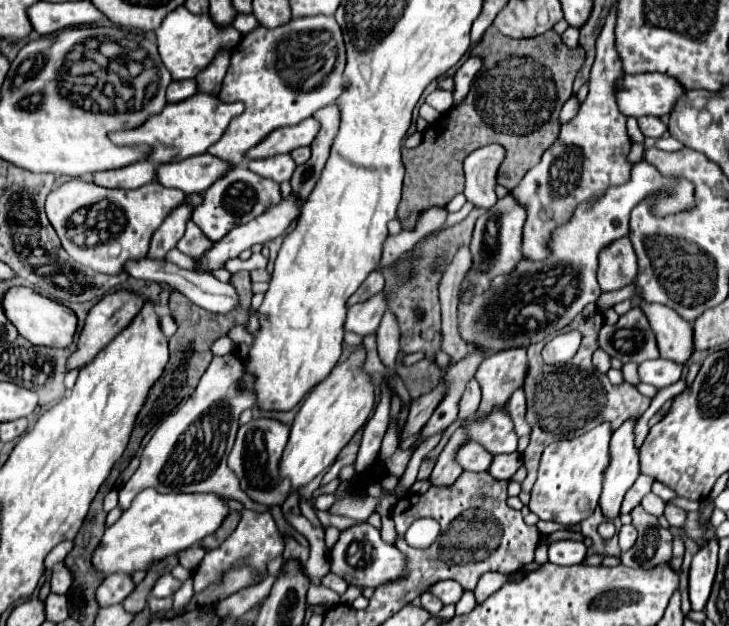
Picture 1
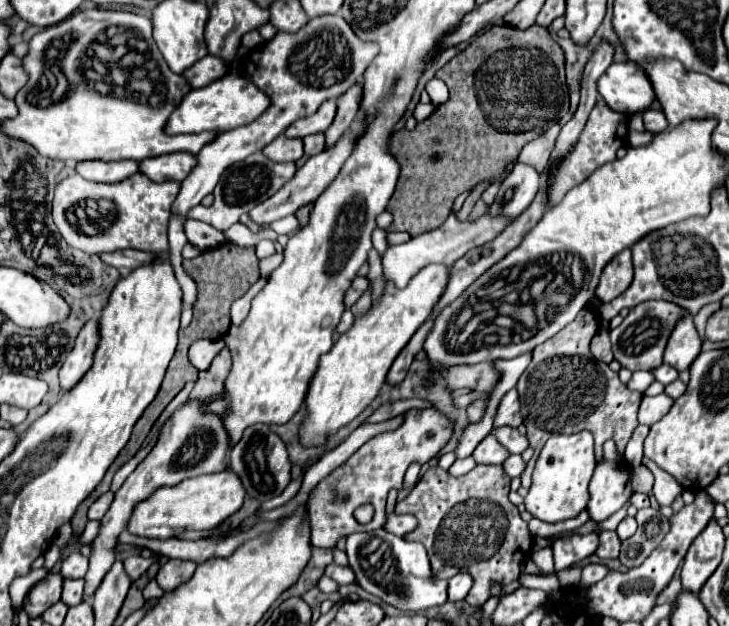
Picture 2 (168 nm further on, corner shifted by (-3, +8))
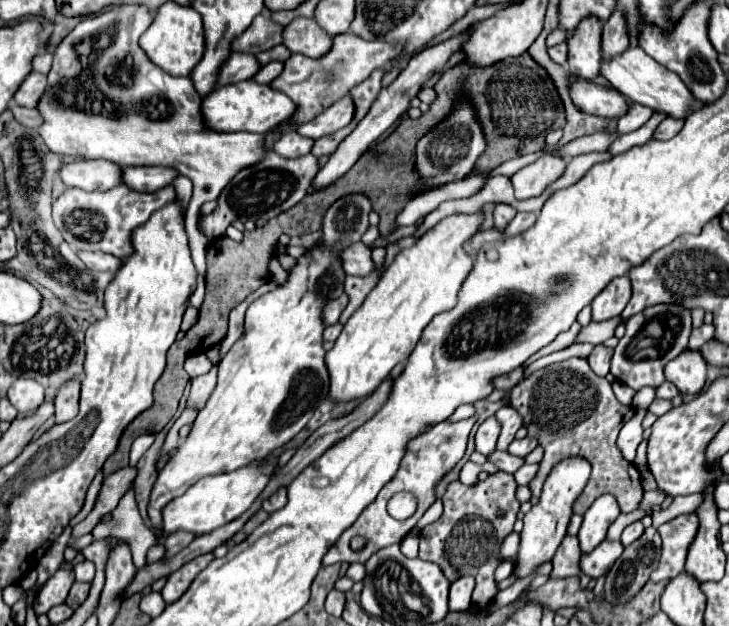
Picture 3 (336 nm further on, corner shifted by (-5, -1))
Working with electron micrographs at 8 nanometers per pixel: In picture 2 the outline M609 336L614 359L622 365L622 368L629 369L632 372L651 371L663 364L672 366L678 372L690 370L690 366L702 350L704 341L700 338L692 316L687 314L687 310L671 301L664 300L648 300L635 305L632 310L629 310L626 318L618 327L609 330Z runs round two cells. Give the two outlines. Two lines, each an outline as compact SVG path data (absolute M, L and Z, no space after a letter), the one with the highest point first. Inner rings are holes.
M648 300L635 305L615 329L609 330L614 359L622 368L635 371L651 371L663 365L663 354L677 321L687 315L687 310L671 301Z
M687 314L681 317L668 339L663 364L672 366L678 372L690 370L690 366L702 350L703 341L696 330L692 316Z

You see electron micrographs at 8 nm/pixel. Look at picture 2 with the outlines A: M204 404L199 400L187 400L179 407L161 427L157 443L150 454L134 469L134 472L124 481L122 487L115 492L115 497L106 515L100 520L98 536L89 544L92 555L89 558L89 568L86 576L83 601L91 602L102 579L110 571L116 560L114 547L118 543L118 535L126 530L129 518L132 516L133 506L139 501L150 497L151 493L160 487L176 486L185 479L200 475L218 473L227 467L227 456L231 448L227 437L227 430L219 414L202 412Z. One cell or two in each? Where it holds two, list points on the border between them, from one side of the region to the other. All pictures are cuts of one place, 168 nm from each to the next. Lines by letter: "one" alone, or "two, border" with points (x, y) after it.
A: one

